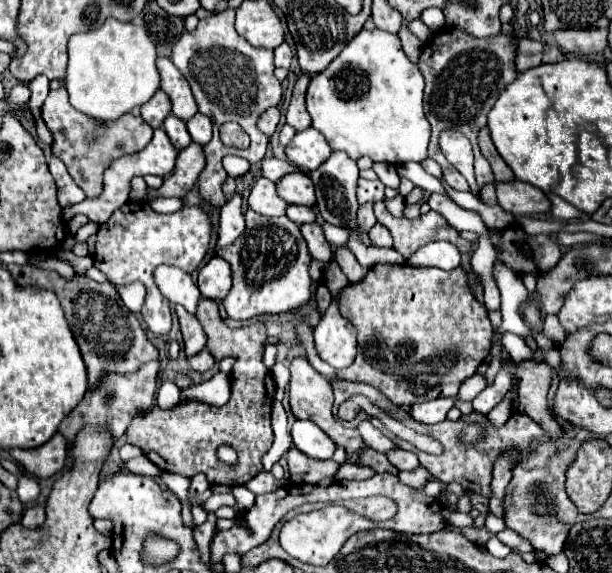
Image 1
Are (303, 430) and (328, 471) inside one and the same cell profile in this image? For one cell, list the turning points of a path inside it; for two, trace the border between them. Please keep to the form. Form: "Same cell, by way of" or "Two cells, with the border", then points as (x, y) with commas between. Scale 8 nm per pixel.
Two cells, with the border (293, 447), (298, 448), (300, 452), (303, 452), (306, 456), (310, 456), (310, 458), (317, 458), (318, 460), (332, 459)

